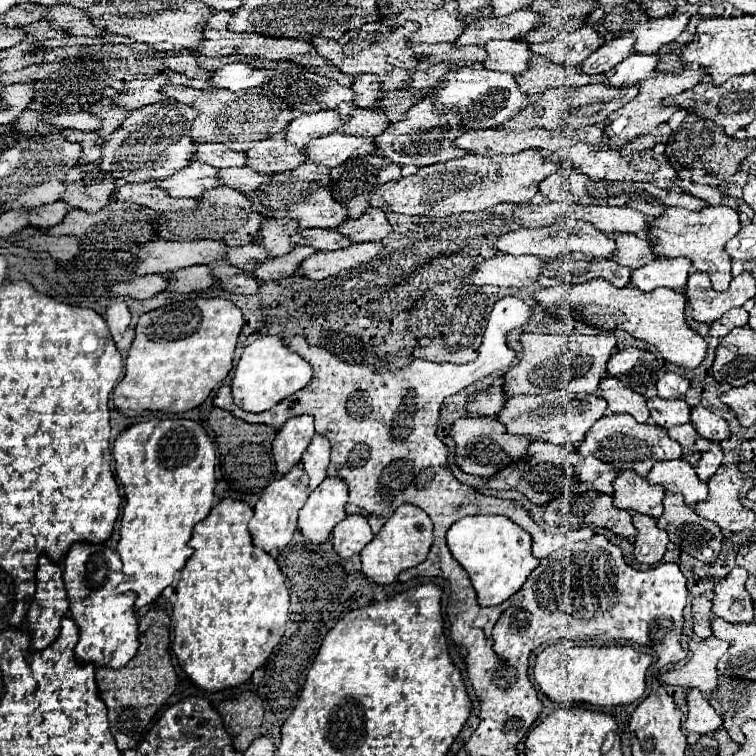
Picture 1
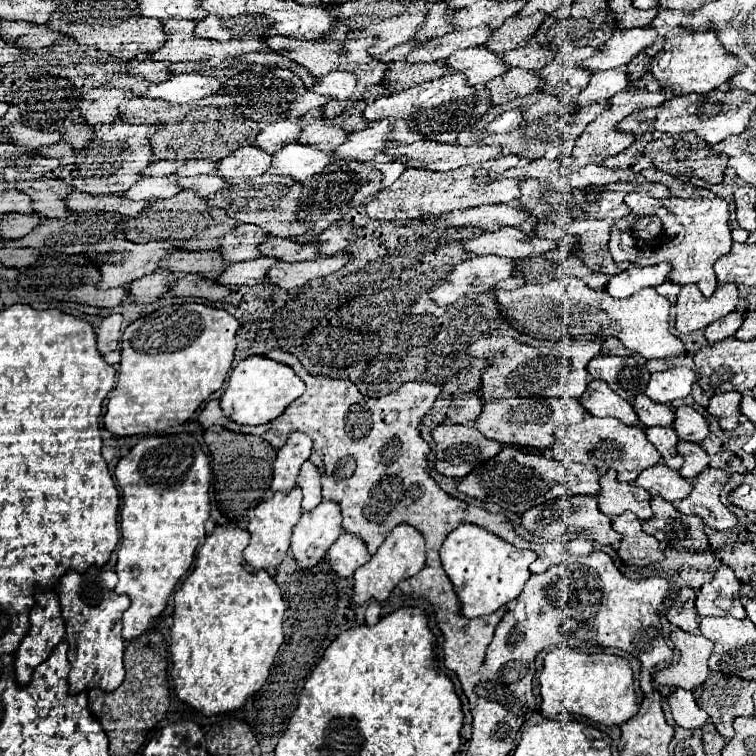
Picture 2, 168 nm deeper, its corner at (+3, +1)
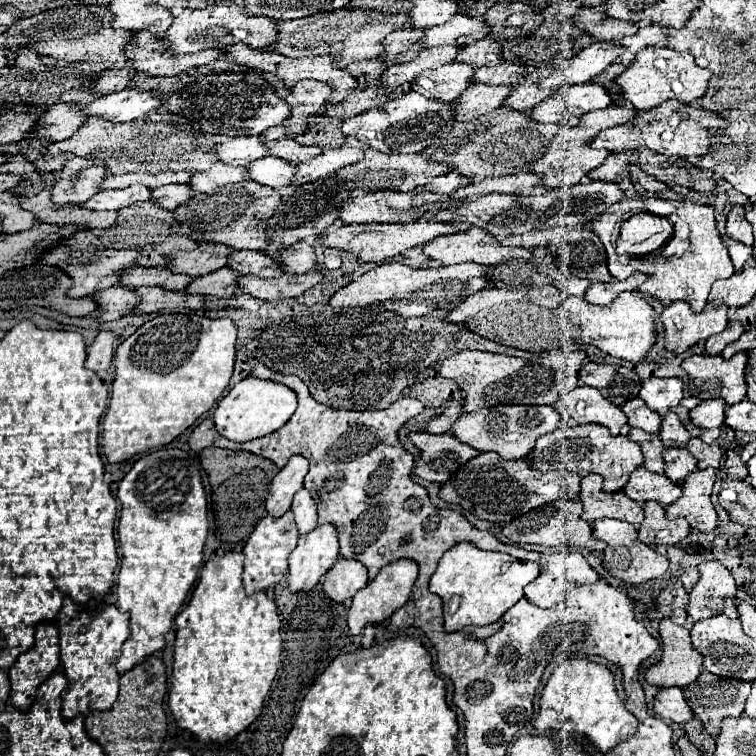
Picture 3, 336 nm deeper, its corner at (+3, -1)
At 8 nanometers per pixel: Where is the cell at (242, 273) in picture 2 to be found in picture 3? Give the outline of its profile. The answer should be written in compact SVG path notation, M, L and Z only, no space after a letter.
M223 267L219 271L213 271L209 275L203 275L195 279L189 285L189 293L199 293L199 295L213 295L213 297L231 297L239 287L237 279L241 275L229 271L229 267Z

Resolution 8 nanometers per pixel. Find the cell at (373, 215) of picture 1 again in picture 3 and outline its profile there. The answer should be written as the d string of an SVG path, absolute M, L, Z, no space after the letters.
M301 241L293 247L287 247L279 257L279 263L283 265L283 273L307 273L317 267L317 255L313 245Z

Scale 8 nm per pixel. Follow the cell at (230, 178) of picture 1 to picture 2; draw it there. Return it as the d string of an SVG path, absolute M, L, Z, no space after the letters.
M197 175L197 177L181 177L177 179L177 185L181 189L191 189L199 197L207 199L207 197L213 197L215 191L221 191L227 185L227 181L217 175Z

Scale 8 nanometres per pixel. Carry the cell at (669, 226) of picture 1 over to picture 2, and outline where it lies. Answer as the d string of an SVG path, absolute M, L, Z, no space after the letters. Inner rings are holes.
M639 193L625 195L625 203L631 207L631 213L611 227L611 239L609 239L609 251L615 263L627 261L635 263L639 267L657 265L661 261L671 263L671 271L667 281L675 285L687 285L695 283L703 297L711 297L717 279L713 273L713 265L719 257L727 255L731 251L731 229L729 229L729 203L725 199L677 199L677 197L665 197L665 199L649 199ZM641 217L659 217L663 221L663 235L649 243L639 243L633 239L631 225Z

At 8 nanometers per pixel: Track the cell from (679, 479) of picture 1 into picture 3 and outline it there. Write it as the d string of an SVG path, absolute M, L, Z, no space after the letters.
M639 467L631 473L631 479L625 485L625 493L639 505L643 505L643 501L653 499L667 507L681 497L681 487L673 483L667 475L651 473L645 467Z

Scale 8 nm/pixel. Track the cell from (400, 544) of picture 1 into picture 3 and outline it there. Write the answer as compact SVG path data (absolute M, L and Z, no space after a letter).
M397 559L393 563L387 563L385 567L381 567L381 571L377 573L375 579L371 579L365 589L357 591L357 595L351 601L351 607L347 611L347 625L351 635L359 635L361 629L367 623L377 623L377 621L385 621L393 615L395 609L399 609L411 595L411 589L417 581L417 563L413 563L411 559Z

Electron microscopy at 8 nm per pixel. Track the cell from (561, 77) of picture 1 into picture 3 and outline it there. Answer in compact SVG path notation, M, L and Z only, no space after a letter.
M475 83L457 99L457 121L471 121L483 113L499 109L513 93L513 85L485 85Z

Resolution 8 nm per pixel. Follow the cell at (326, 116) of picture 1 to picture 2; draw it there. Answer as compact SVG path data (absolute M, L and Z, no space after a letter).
M299 119L275 121L275 123L269 123L269 125L261 125L261 131L257 133L253 145L271 155L277 149L281 149L281 145L295 141L299 137L299 133L301 133Z

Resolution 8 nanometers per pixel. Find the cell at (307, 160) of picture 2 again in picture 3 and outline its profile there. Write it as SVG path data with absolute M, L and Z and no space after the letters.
M261 157L255 163L247 165L249 169L249 179L257 181L261 185L269 185L275 189L283 189L283 187L291 187L295 173L297 173L297 165L291 161L285 161L281 157Z

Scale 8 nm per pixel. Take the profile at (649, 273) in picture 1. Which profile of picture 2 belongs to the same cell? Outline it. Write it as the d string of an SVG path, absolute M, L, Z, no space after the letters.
M659 263L653 267L629 265L623 273L609 277L605 291L615 299L625 299L625 297L637 293L639 289L661 285L665 281L667 273L669 273L669 263Z

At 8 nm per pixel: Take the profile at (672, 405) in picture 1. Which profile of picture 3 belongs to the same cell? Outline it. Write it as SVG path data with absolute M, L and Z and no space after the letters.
M639 397L629 399L629 403L625 403L623 411L629 417L629 427L639 427L647 433L659 433L661 415L657 411L649 409L643 399L639 399Z

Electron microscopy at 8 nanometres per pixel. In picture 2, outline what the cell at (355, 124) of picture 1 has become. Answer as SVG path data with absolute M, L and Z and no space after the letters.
M315 109L315 111L309 111L307 115L301 117L301 137L297 139L299 143L307 143L307 145L315 145L317 149L321 151L333 151L337 149L347 133L343 129L339 129L337 125L331 125L329 121L323 119L323 111Z

